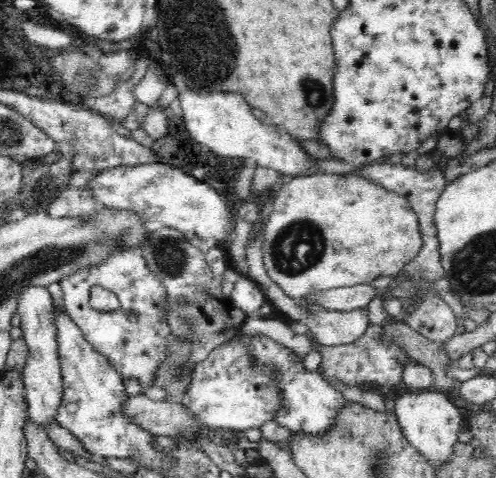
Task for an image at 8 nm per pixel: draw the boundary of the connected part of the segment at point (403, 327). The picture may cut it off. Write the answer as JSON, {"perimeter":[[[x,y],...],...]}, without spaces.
{"perimeter":[[[392,318],[387,323],[388,331],[396,336],[396,343],[408,351],[410,359],[420,366],[426,366],[432,372],[434,380],[432,390],[449,394],[454,390],[460,390],[462,382],[456,382],[454,378],[448,378],[446,370],[450,364],[450,357],[444,351],[444,343],[433,342],[432,340],[422,337],[418,332],[412,330],[400,318]]]}

